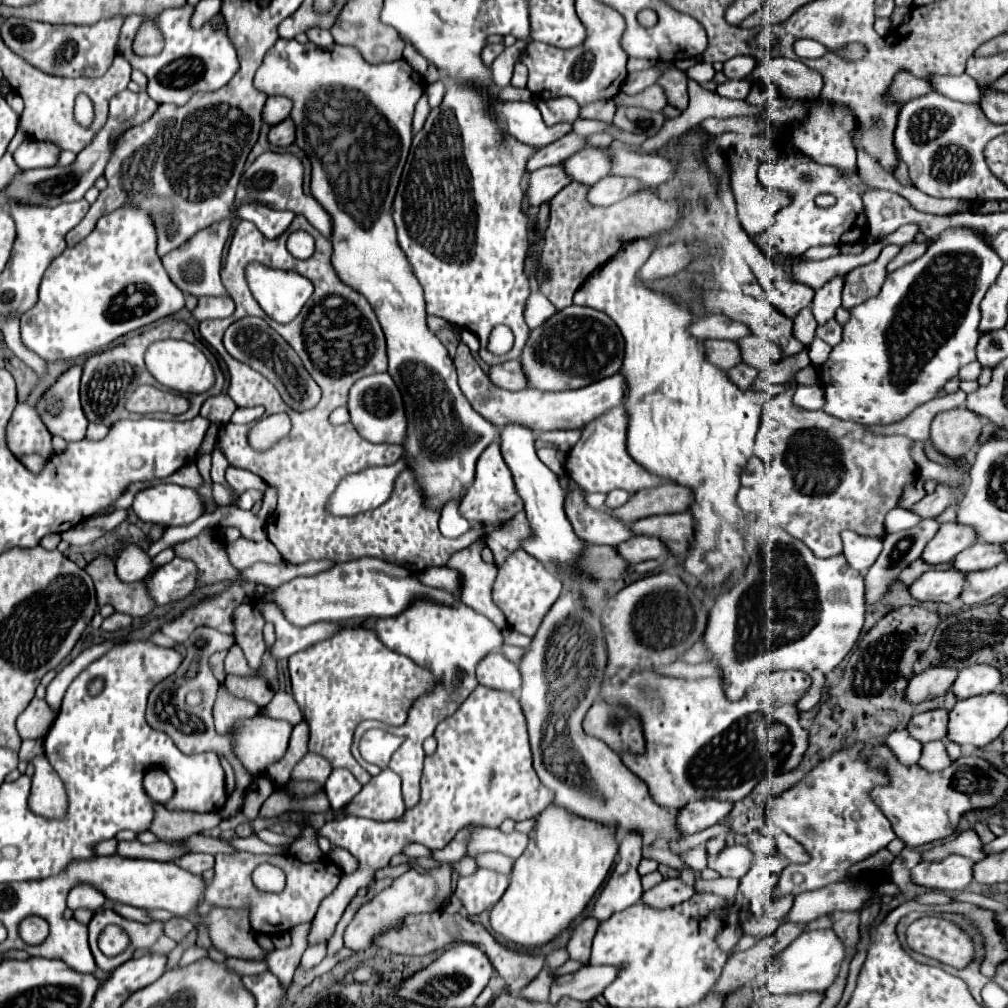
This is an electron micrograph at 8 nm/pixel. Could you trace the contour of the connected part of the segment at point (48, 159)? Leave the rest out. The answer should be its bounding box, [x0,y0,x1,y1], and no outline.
[13,139,59,169]

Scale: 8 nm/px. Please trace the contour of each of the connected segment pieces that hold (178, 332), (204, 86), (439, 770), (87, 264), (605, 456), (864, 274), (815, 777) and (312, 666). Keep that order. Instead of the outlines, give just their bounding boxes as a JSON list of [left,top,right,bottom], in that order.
[[81,319,211,425],[117,5,239,105],[307,685,553,945],[21,205,185,361],[565,407,665,493],[843,245,899,311],[767,743,895,897],[289,627,437,785]]

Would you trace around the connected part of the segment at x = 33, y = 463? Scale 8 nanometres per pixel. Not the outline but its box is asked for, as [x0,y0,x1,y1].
[20,454,46,474]

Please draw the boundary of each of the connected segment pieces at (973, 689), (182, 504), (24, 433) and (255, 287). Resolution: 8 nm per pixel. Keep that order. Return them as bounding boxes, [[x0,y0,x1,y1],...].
[[953,665,1001,699],[133,483,205,525],[7,403,53,457],[245,263,313,323]]

